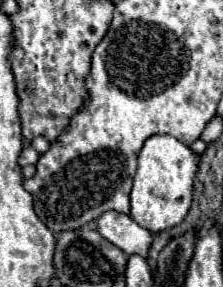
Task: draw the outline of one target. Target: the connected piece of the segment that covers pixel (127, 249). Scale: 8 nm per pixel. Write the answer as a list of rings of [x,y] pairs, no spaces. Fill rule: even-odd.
[[[106,211],[96,219],[96,231],[112,245],[122,249],[126,255],[140,255],[140,257],[148,255],[152,235],[128,215]]]

